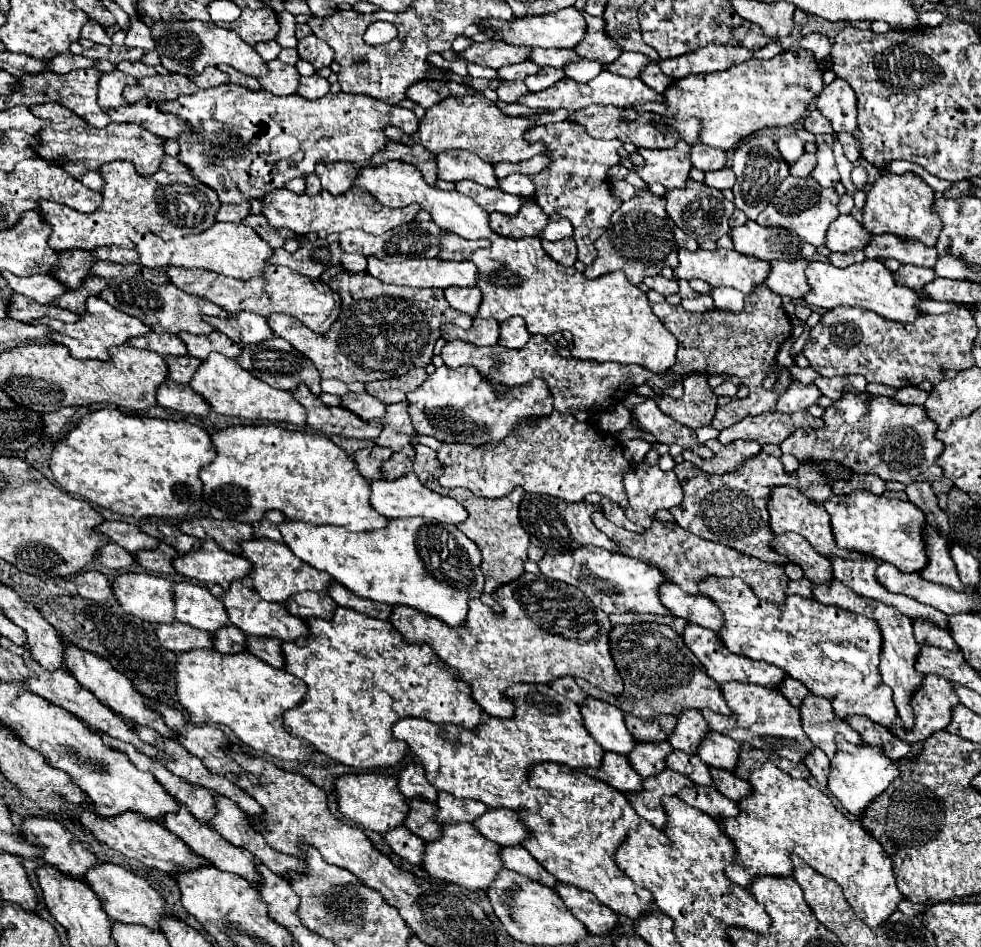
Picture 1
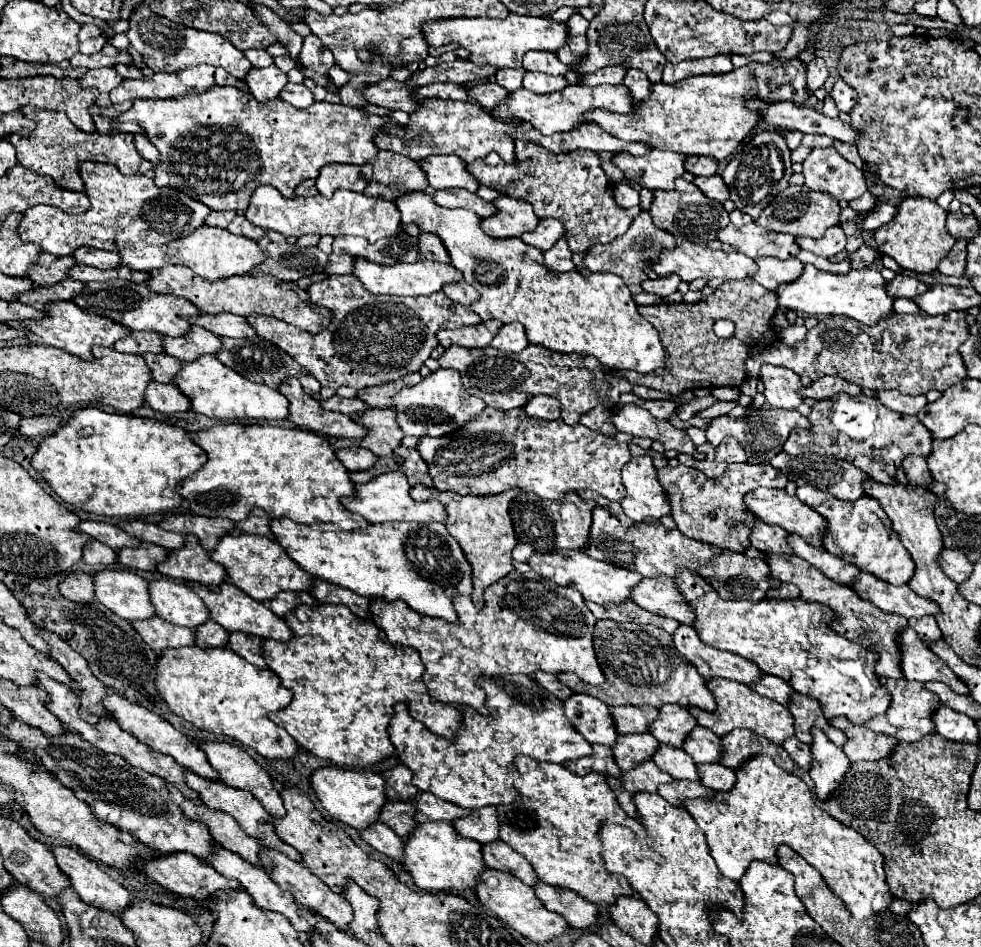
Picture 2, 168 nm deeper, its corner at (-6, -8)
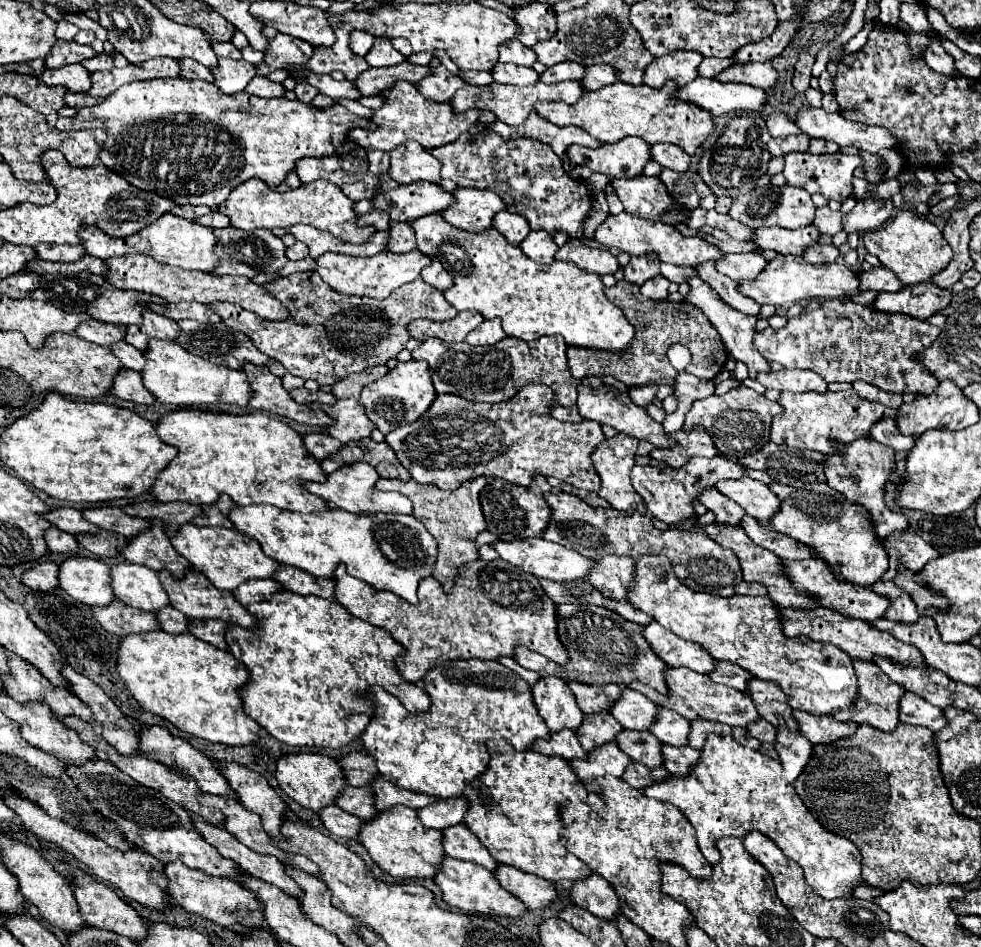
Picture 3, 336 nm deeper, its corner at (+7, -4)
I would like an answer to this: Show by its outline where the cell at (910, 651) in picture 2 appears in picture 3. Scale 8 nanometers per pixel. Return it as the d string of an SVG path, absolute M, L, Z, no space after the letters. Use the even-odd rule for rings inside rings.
M827 608L783 610L783 632L791 638L807 636L815 642L827 642L827 644L839 646L853 660L861 660L861 662L873 662L879 656L879 658L887 658L891 662L899 662L901 666L927 666L927 662L923 660L923 654L919 654L919 650L915 650L915 646L899 642L891 634L885 634L885 632L873 628L869 622L863 622L857 618L847 618L847 616L827 610Z

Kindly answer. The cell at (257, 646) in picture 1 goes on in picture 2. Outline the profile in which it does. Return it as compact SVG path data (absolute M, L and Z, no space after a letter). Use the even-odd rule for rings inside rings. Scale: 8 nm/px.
M230 632L228 634L228 648L234 650L238 656L242 656L246 662L254 664L256 668L268 668L262 658L262 640L258 636Z

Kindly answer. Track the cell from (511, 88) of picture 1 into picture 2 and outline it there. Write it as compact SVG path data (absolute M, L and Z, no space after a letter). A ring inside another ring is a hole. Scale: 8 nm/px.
M484 82L484 84L470 86L468 88L468 96L470 96L470 100L476 100L484 110L490 110L500 100L504 100L508 96L508 90L498 86L496 82Z

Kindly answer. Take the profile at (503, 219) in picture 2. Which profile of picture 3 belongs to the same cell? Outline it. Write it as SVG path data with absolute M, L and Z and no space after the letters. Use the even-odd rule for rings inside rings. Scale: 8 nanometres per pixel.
M459 188L453 192L455 206L441 212L449 224L467 232L485 232L493 226L497 212L505 210L505 202L491 190Z

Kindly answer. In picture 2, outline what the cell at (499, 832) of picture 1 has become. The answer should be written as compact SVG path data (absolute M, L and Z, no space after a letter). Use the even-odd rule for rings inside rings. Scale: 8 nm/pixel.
M484 806L482 810L474 810L472 814L452 822L452 826L460 836L476 840L480 844L498 840L498 820L494 806Z

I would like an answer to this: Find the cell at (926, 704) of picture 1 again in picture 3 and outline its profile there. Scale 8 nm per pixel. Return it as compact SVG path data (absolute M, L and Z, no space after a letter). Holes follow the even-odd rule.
M853 662L853 668L859 680L859 702L855 710L847 710L847 712L839 710L839 714L833 716L839 720L853 720L857 724L871 724L883 732L895 730L899 724L899 700L903 698L905 688L891 682L887 674L883 674L883 670L879 670L879 666L873 662Z

